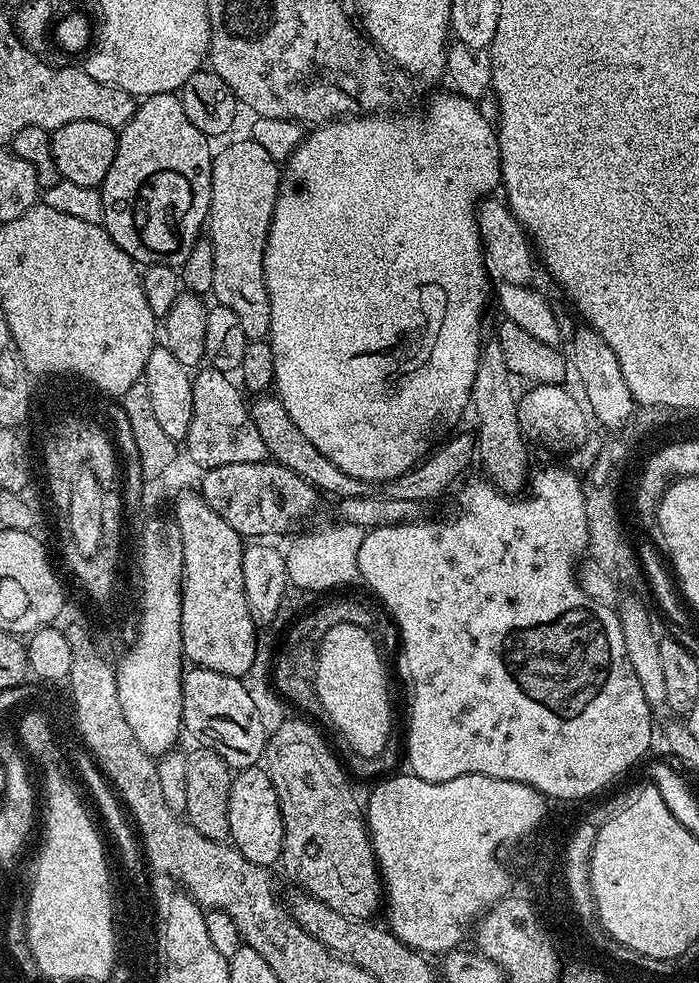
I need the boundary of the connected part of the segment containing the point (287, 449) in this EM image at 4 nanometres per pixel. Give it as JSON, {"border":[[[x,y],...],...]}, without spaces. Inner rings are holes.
{"border":[[[264,394],[252,402],[250,411],[252,421],[258,427],[262,440],[266,443],[269,455],[277,462],[294,470],[303,480],[311,484],[317,491],[330,493],[335,499],[348,497],[376,497],[382,500],[410,500],[419,504],[426,504],[430,500],[442,497],[456,482],[465,477],[468,466],[476,458],[476,432],[462,430],[450,439],[438,452],[433,451],[428,459],[421,461],[414,469],[409,469],[398,478],[384,480],[364,480],[354,478],[338,469],[332,462],[296,426],[293,419],[287,414],[279,397]]]}

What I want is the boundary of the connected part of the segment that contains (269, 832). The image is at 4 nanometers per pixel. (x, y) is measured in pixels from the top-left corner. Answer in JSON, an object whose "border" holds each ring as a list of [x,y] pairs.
{"border":[[[263,767],[241,768],[232,777],[230,786],[230,830],[231,843],[250,862],[272,866],[280,860],[284,848],[284,827],[278,794]]]}

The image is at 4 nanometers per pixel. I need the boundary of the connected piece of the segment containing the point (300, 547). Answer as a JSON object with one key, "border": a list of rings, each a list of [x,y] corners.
{"border":[[[346,523],[298,537],[285,549],[287,576],[311,592],[344,586],[359,579],[358,551],[365,529]]]}

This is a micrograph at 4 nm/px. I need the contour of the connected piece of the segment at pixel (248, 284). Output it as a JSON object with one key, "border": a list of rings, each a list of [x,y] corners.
{"border":[[[247,138],[248,140],[236,140],[231,144],[225,143],[224,155],[216,162],[212,169],[212,193],[210,194],[210,206],[208,207],[208,219],[206,221],[206,236],[211,241],[214,252],[214,282],[211,295],[215,303],[226,306],[226,310],[231,310],[238,323],[242,326],[242,334],[246,334],[248,340],[263,340],[270,330],[270,294],[266,290],[266,278],[264,277],[264,251],[268,245],[268,235],[270,234],[270,222],[274,218],[274,206],[276,205],[276,196],[280,192],[280,182],[282,179],[282,168],[276,159],[269,154],[266,146],[260,144],[259,139]]]}

